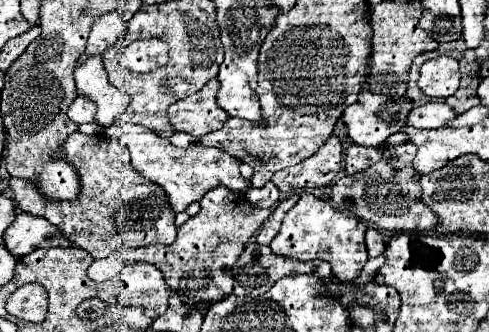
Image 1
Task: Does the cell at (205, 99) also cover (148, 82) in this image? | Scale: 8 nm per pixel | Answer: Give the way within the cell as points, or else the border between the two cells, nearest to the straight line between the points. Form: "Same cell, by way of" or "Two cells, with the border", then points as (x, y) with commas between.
Two cells, with the border (176, 132), (168, 122), (167, 109), (175, 102), (200, 91), (205, 86), (205, 83), (208, 83), (211, 79), (218, 78)

